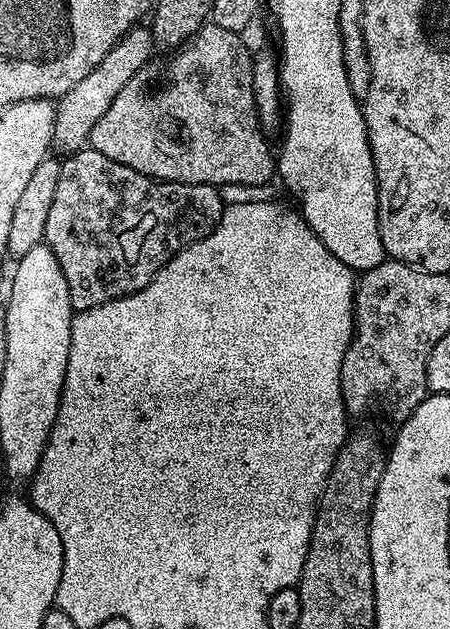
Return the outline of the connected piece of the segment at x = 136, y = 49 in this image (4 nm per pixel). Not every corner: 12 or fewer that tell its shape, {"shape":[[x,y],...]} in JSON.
{"shape":[[130,28],[56,101],[56,151],[86,147],[95,122],[155,52]]}

